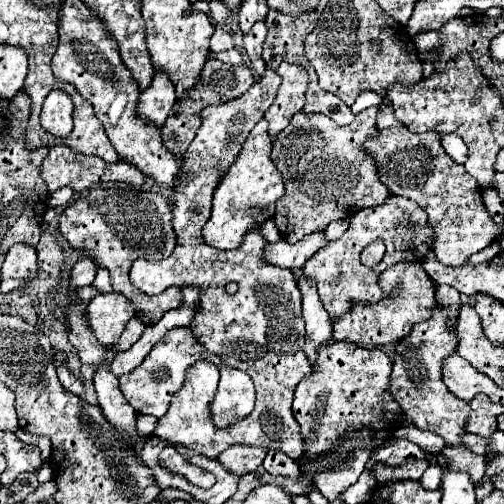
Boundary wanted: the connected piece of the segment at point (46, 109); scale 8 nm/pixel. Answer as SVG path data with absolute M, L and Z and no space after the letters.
M53 90L45 98L41 112L41 126L55 136L69 136L73 130L73 102L63 90Z

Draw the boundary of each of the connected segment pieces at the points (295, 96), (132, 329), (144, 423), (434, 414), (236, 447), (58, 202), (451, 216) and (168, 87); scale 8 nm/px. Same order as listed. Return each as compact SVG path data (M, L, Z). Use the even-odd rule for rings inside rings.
M283 62L275 72L283 78L283 82L279 86L275 102L265 112L271 138L275 138L289 124L295 112L303 110L307 90L307 72L303 66Z
M131 318L129 324L127 324L127 328L125 328L125 332L123 332L123 336L121 336L121 338L117 340L117 344L113 344L109 350L113 350L115 354L129 350L129 348L141 338L143 330L145 330L145 324L143 324L139 318Z
M138 415L137 420L137 432L140 436L149 437L155 430L155 424L157 424L157 418L151 415Z
M435 306L433 316L427 322L415 324L411 334L407 338L403 338L401 342L397 342L397 348L395 348L397 356L393 360L389 390L391 390L393 398L399 402L399 406L403 408L403 412L407 412L407 416L411 416L413 424L419 430L429 430L445 440L445 448L441 454L447 458L449 466L453 470L467 470L471 474L471 480L477 484L477 482L481 482L481 478L485 474L485 456L471 452L461 442L463 436L467 434L465 424L467 424L471 406L469 406L469 402L465 402L465 400L457 398L453 392L449 392L441 380L441 362L457 346L457 334L455 334L455 330L447 330L445 322L447 322L447 318L443 314L443 308ZM409 356L415 358L413 364L409 364Z
M233 444L223 454L219 454L219 460L227 470L235 472L237 476L257 470L263 464L267 450L261 446L247 446L247 444Z
M63 186L63 188L59 188L57 192L51 194L49 206L65 206L65 204L71 202L71 196L73 196L73 190L69 186Z
M381 104L377 118L381 138L369 138L365 150L375 156L379 180L393 192L417 202L427 212L429 228L433 228L433 250L439 262L447 266L463 264L471 254L483 250L499 238L499 226L483 204L483 190L477 180L465 172L441 146L435 130L415 134L401 124L389 104Z
M155 70L151 86L141 92L139 116L155 122L157 126L163 126L175 100L177 96L175 96L175 86L171 78L165 72L161 74L161 70Z

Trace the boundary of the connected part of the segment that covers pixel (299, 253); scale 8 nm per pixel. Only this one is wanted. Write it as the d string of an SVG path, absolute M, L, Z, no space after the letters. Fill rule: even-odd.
M323 232L311 234L295 244L289 244L287 240L269 242L263 252L263 262L279 268L289 268L291 272L299 270L321 246L325 246Z

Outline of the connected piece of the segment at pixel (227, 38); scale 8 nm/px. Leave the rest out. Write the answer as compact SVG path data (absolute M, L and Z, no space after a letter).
M217 26L215 32L213 32L213 36L211 36L211 50L213 52L223 52L223 50L231 50L231 48L233 48L231 34L225 28Z

